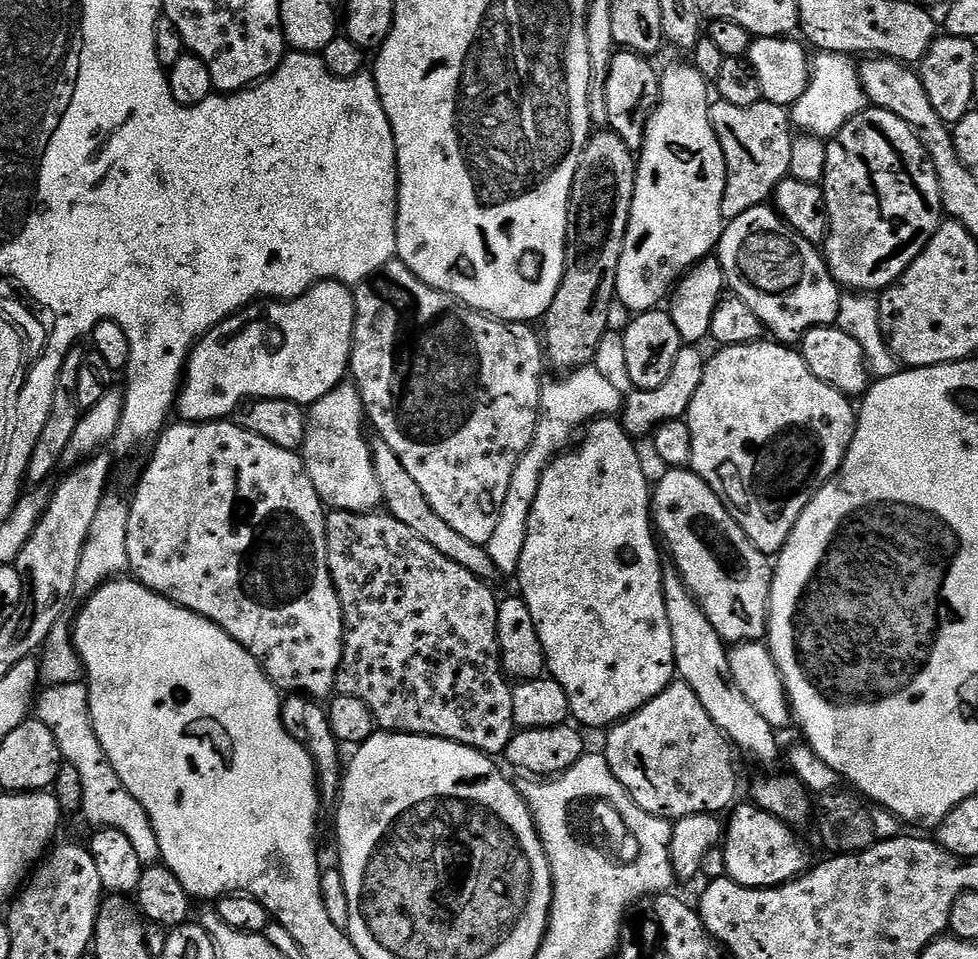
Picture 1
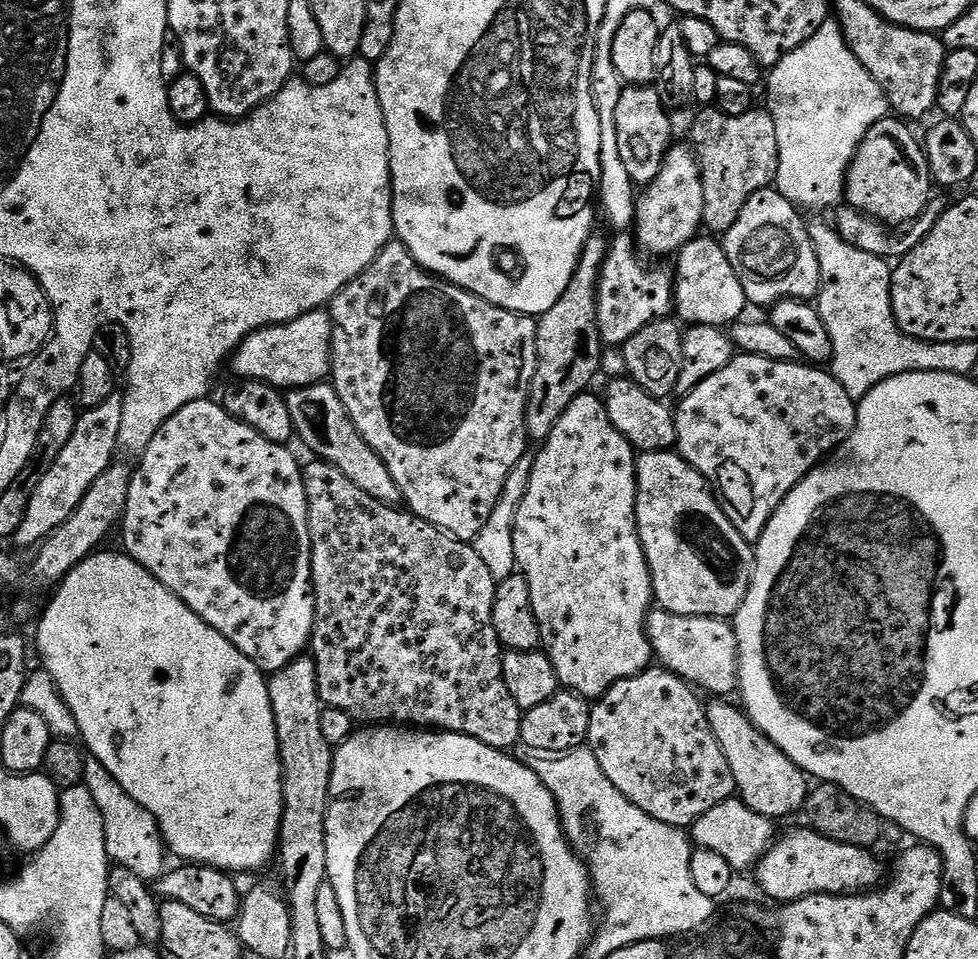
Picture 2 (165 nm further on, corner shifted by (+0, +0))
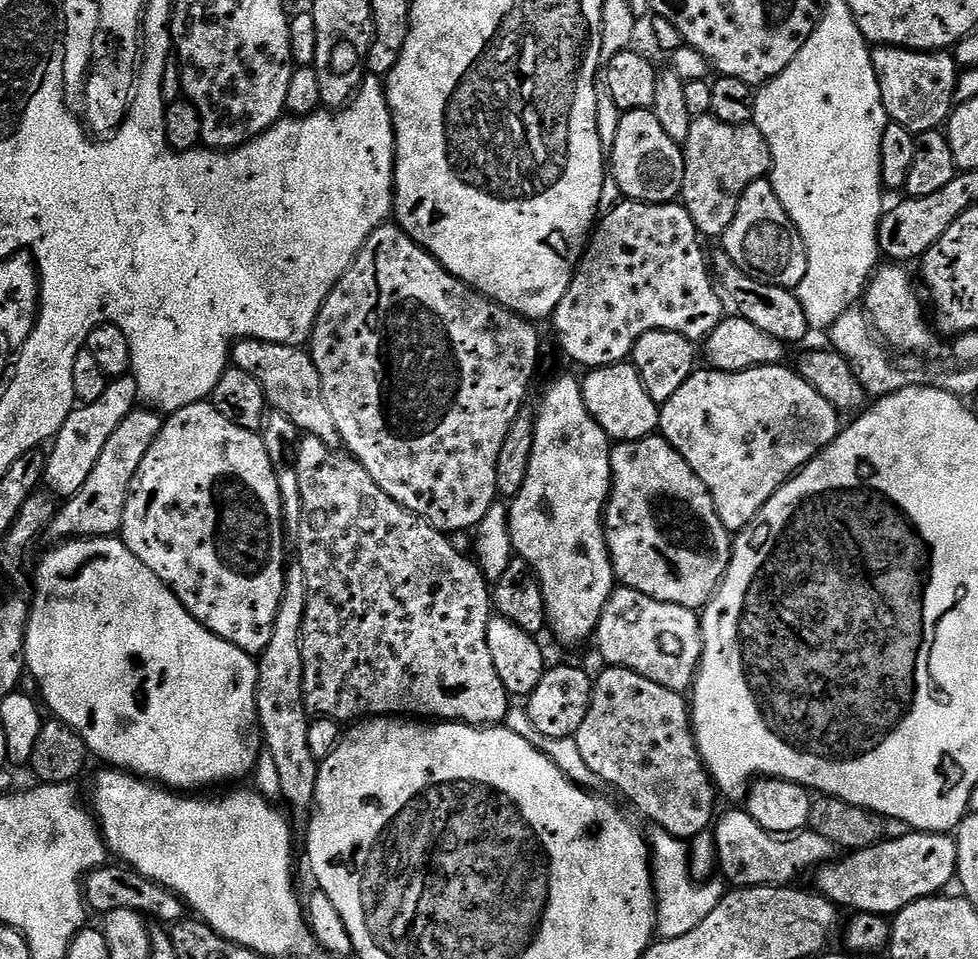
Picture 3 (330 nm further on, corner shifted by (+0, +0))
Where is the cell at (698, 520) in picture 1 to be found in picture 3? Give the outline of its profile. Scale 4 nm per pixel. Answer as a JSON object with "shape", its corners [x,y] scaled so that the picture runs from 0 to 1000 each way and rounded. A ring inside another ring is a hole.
{"shape":[[[668,453],[655,459],[639,459],[627,466],[625,513],[622,516],[622,527],[618,529],[618,563],[622,566],[622,577],[626,583],[630,604],[637,612],[652,615],[673,628],[685,628],[689,632],[701,632],[709,636],[719,635],[720,631],[728,625],[728,620],[732,618],[740,605],[748,581],[749,560],[744,551],[738,548],[730,523],[724,514],[724,508],[718,503],[718,498],[714,498],[714,494],[710,494],[710,490],[706,490],[701,478],[697,478],[697,473],[693,473],[693,469],[689,469],[689,465],[685,465],[683,460],[674,453]]]}

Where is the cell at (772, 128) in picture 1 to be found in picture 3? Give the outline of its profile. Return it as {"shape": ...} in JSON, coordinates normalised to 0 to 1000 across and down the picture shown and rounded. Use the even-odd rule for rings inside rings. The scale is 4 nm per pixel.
{"shape":[[[727,119],[711,122],[699,156],[699,218],[710,227],[717,247],[739,247],[755,223],[757,204],[773,188],[782,187],[789,177],[789,162],[783,144],[772,128],[743,129]]]}

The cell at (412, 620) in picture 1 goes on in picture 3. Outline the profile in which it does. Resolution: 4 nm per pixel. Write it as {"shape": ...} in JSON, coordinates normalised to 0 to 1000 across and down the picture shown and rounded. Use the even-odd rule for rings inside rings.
{"shape":[[[308,454],[303,465],[303,489],[305,507],[309,511],[309,540],[307,551],[301,557],[303,571],[307,575],[305,591],[313,603],[313,644],[309,644],[309,724],[311,735],[320,748],[335,747],[345,753],[367,753],[373,749],[404,747],[412,745],[417,749],[441,749],[446,753],[469,753],[488,757],[514,756],[521,737],[521,727],[509,699],[505,699],[505,686],[501,683],[501,669],[497,669],[499,650],[505,641],[501,606],[495,602],[495,595],[482,579],[473,580],[459,560],[449,555],[430,538],[415,532],[378,494],[367,482],[351,470],[333,465],[326,457]]]}

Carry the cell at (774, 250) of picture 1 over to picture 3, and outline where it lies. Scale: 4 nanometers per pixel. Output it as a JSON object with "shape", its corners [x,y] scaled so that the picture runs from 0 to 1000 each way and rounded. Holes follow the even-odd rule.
{"shape":[[[788,187],[773,188],[760,200],[755,211],[755,223],[751,223],[751,231],[746,231],[746,236],[740,241],[738,253],[739,263],[746,265],[755,282],[759,282],[769,292],[812,302],[818,297],[820,290],[824,290],[824,257],[808,223],[804,223],[800,211],[796,211],[796,202],[789,196]]]}

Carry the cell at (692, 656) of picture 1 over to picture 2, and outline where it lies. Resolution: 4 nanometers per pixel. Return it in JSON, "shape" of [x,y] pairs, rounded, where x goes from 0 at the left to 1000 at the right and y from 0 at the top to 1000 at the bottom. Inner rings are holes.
{"shape":[[[740,728],[727,732],[729,734],[723,735],[726,761],[730,761],[730,770],[734,770],[734,778],[738,778],[742,795],[746,795],[746,807],[751,807],[756,833],[767,840],[767,845],[786,853],[817,848],[828,825],[827,810],[815,797],[808,795],[783,765],[772,759],[769,751],[752,733],[744,734],[748,732]]]}

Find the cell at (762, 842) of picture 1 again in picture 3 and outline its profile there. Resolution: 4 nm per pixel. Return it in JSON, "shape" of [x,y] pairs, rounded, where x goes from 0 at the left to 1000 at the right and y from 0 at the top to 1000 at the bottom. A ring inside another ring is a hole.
{"shape":[[[931,865],[924,874],[903,875],[899,880],[839,901],[832,909],[832,926],[860,948],[872,947],[870,950],[875,953],[888,951],[912,957],[937,938],[964,931],[968,927],[965,925],[978,918],[979,899],[980,882],[972,871]]]}

